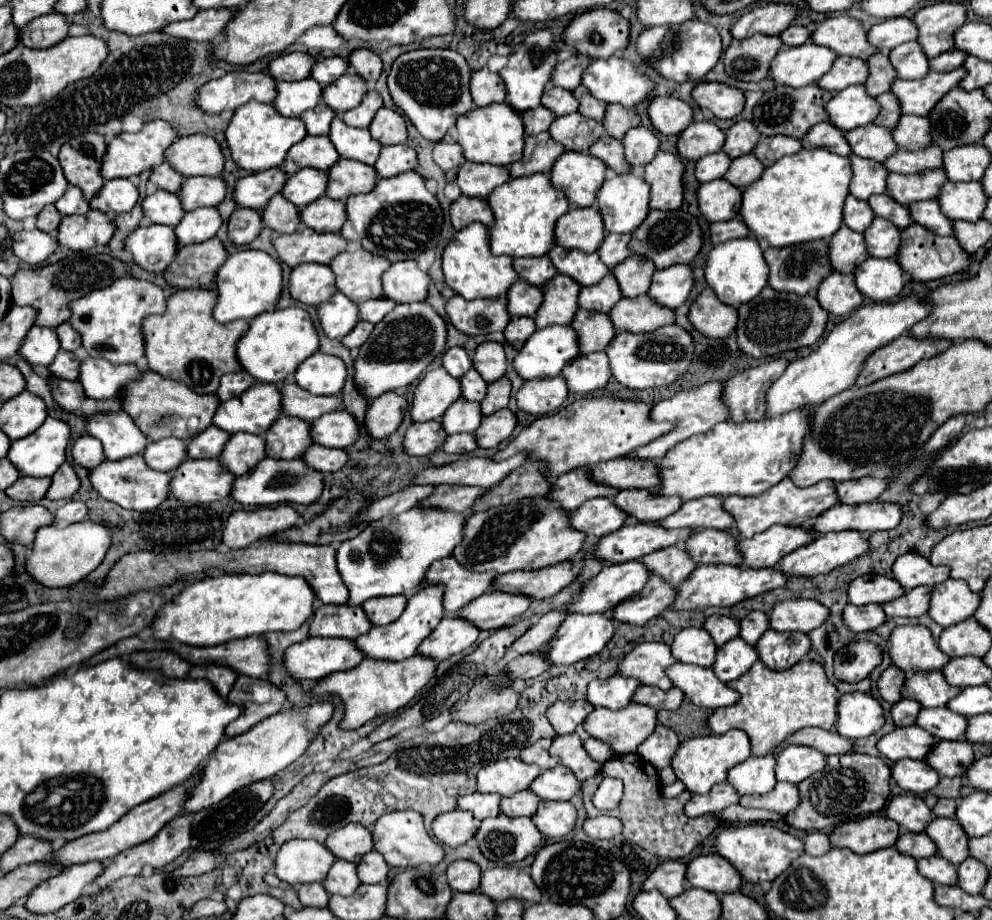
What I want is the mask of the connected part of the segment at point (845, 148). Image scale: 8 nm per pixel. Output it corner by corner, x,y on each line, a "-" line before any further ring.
820,122
820,124
816,124
816,128
810,128
808,134
802,138
802,146
806,150
826,148
838,156
850,154
850,146
844,140
844,132
838,130
836,126
832,126
830,122

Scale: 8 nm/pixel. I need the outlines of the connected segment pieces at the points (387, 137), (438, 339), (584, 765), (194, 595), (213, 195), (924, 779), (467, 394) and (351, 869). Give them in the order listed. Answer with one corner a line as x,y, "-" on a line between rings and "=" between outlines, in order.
380,108
368,130
380,144
402,144
408,136
404,116
390,108
=
398,304
380,324
374,326
370,338
360,346
354,360
354,384
366,400
374,400
384,392
402,390
412,384
438,354
442,354
444,344
446,324
428,304
=
578,734
556,736
552,746
550,746
550,754
558,756
560,762
566,768
570,768
580,782
586,782
590,776
596,776
598,770
600,770
600,764
594,762
586,754
586,750
582,748
582,742
580,742
=
278,572
262,574
218,574
186,586
172,602
162,608
154,622
158,640
178,640
190,646
216,646
234,638
266,634
272,630
298,630
314,614
316,594
300,576
280,576
=
220,176
186,178
178,196
184,210
196,210
202,206
218,206
226,196
226,184
=
898,760
892,766
892,780
906,792
926,794
938,784
940,776
924,760
=
468,370
462,378
460,378
460,388
462,388
462,398
472,400
472,402
480,402
486,394
486,382
480,378
480,374
476,370
=
336,860
322,882
328,894
340,894
340,896
352,896
354,890
360,886
360,880
356,876
356,864

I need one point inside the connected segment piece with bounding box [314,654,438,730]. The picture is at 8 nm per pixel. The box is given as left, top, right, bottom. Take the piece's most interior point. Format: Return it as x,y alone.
370,688

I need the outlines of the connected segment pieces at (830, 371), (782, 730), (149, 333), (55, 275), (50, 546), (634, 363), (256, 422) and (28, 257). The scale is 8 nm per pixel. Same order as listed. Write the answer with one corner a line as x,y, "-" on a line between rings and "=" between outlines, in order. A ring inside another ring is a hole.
906,296
892,304
864,304
856,308
828,334
818,350
788,364
780,380
776,380
768,390
766,416
778,416
804,406
816,406
826,402
830,396
852,388
860,368
864,366
864,360
876,352
876,348
882,348
884,344
890,344
898,336
906,334
916,322
924,320
930,310
932,306
920,296
=
800,660
788,670
774,672
762,662
756,662
744,676
728,684
740,694
740,700
728,708
716,708
708,718
708,728
714,734
724,734
732,728
744,730
752,744
754,756
766,756
792,732
816,726
824,730
834,730
838,690
828,682
822,664
812,660
=
176,290
166,300
164,314
146,316
142,320
142,336
148,368
164,378
182,380
188,388
200,394
214,394
224,374
238,372
240,364
236,360
236,342
248,330
248,322
234,320
232,324
218,324
212,318
214,304
216,290
=
72,254
62,262
42,266
38,270
20,268
12,278
12,302
16,306
32,306
36,308
36,326
56,328
58,324
70,318
68,302
112,284
116,278
128,274
128,266
122,260
112,258
110,254
=
76,522
68,524
64,528
56,526
44,526
38,528
34,546
30,548
30,554
26,558
26,572
42,586
48,588
64,588
80,582
86,578
92,570
96,570
104,558
104,554
110,548
110,534
104,526
96,522
=
670,324
648,334
620,332
612,338
612,344
608,344
606,354
610,360
610,372
622,386
644,390
644,388
674,382
692,362
694,342
692,342
692,336
684,328
=
256,382
240,396
222,402
212,418
212,424
224,428
228,434
250,432
262,436
280,414
280,390
274,384
-
232,426
240,428
232,430
=
20,230
12,238
12,252
26,264
42,264
40,260
46,260
56,250
56,240
50,234
44,234
42,230

